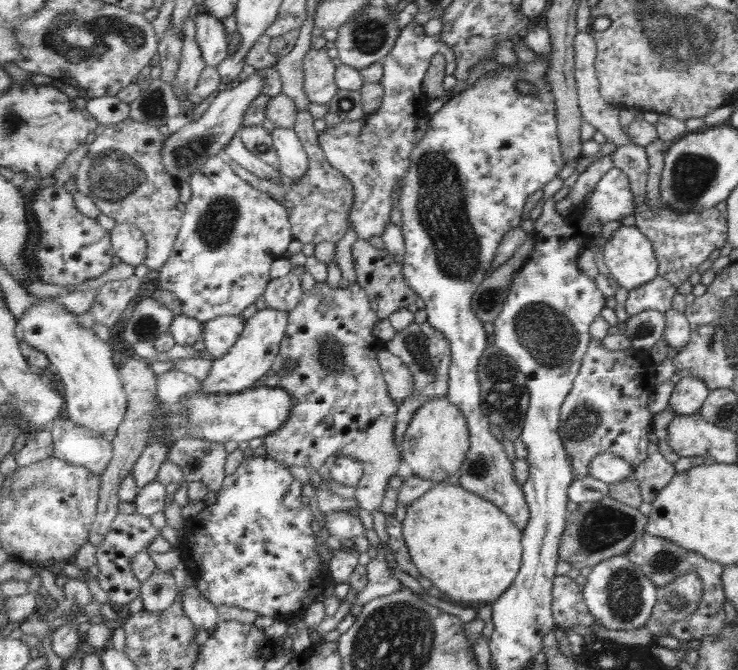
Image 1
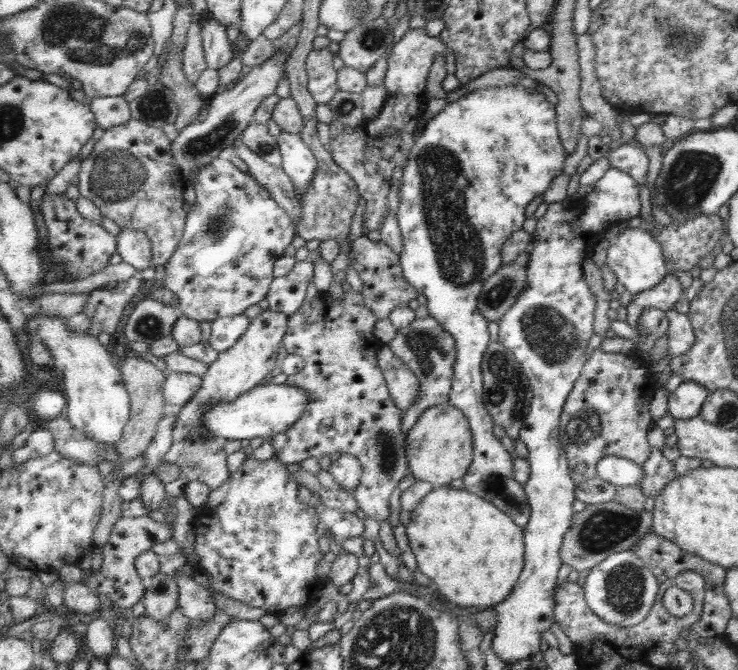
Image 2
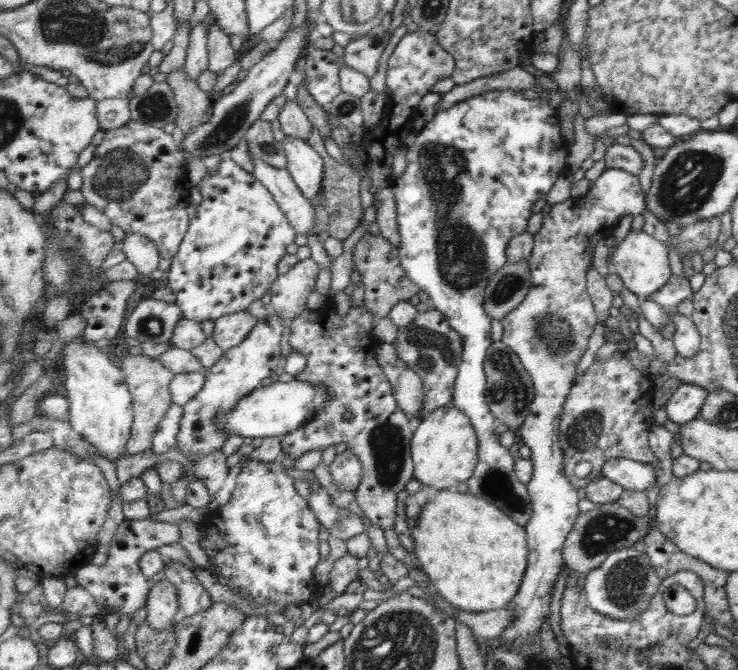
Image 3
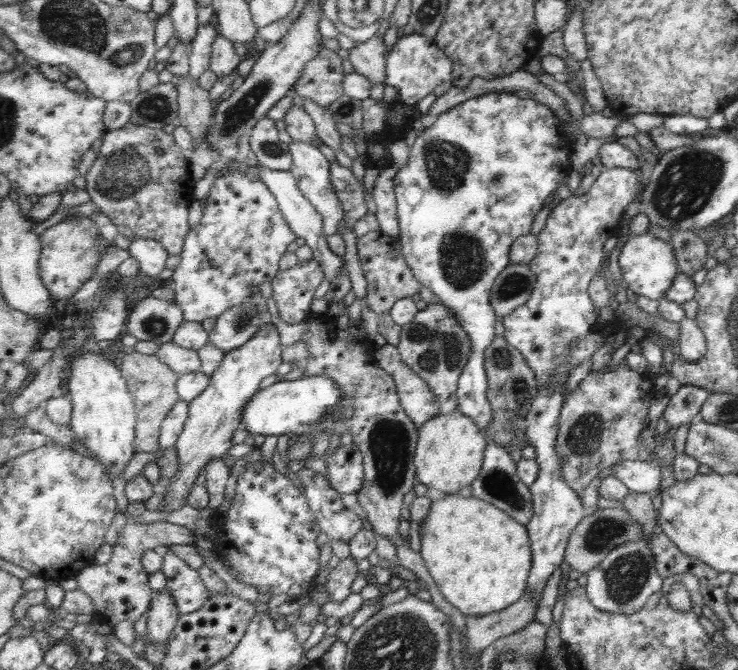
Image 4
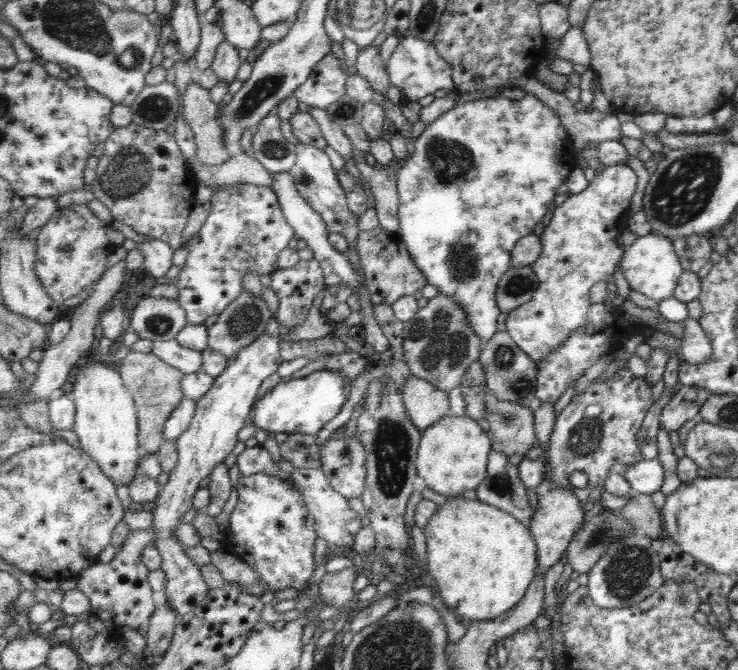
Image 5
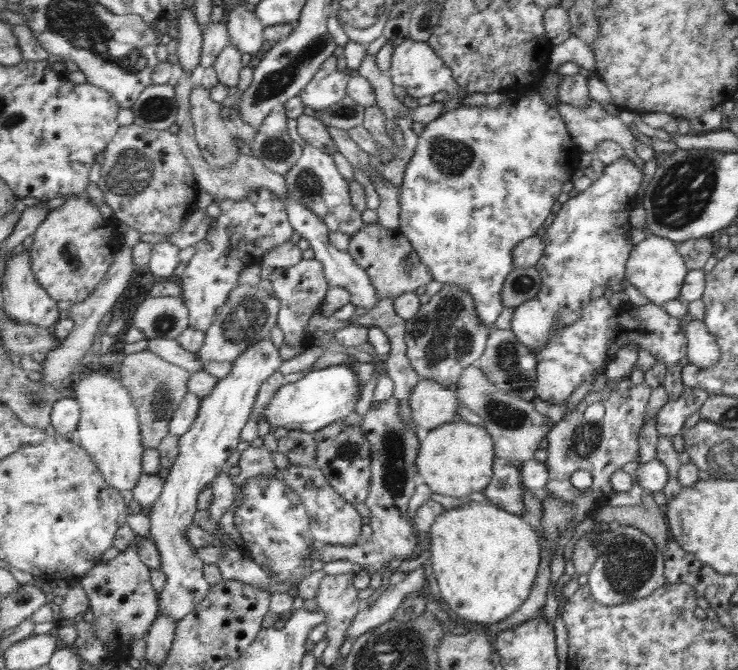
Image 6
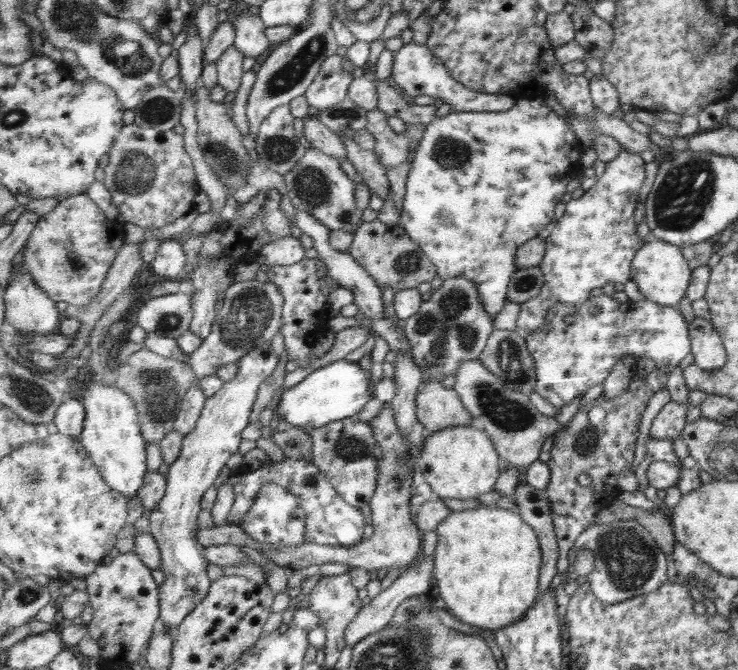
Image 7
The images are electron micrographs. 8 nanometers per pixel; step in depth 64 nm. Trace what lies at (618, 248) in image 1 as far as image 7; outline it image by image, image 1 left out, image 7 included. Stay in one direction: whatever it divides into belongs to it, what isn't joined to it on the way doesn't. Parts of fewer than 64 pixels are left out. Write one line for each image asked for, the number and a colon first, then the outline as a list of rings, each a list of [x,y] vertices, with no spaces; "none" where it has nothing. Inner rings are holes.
2: [[[625,228],[617,236],[617,240],[611,242],[611,246],[607,248],[607,266],[615,274],[619,290],[627,290],[631,292],[631,296],[653,288],[655,284],[659,284],[661,278],[667,276],[665,258],[659,244],[645,230],[639,228]]]
3: [[[629,232],[615,246],[615,250],[611,252],[611,260],[607,260],[607,262],[609,262],[611,272],[615,272],[621,278],[625,290],[633,292],[637,298],[647,298],[647,296],[655,294],[671,278],[667,252],[669,252],[669,248],[665,244],[657,242],[655,238],[647,236],[645,232]]]
4: [[[631,234],[621,248],[617,262],[619,262],[623,284],[627,286],[627,290],[631,290],[637,296],[655,300],[655,302],[663,298],[663,294],[669,290],[673,278],[679,274],[677,258],[673,254],[671,244],[661,242],[653,234]]]
5: [[[653,234],[635,238],[631,242],[631,246],[625,250],[619,268],[621,268],[621,272],[623,272],[631,290],[645,294],[647,298],[651,298],[655,302],[661,302],[661,300],[673,296],[673,288],[677,286],[679,276],[683,274],[679,258],[673,252],[671,240],[663,238],[663,236],[653,236]]]
6: [[[647,234],[645,240],[633,246],[625,262],[625,280],[631,286],[635,286],[647,300],[651,300],[651,304],[657,304],[657,306],[663,306],[667,300],[679,298],[679,288],[687,272],[689,270],[685,268],[679,252],[675,250],[675,244],[651,234]]]
7: [[[651,238],[639,250],[635,250],[635,256],[631,260],[631,282],[637,284],[645,300],[667,308],[677,308],[679,298],[685,296],[685,288],[689,286],[689,280],[691,280],[691,268],[683,258],[681,248]]]

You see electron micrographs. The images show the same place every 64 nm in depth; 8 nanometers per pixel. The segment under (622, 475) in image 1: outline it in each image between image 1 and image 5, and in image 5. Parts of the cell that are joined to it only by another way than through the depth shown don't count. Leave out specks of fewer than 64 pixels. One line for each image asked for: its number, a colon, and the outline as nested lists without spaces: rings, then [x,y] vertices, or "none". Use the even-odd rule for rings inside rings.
2: [[[603,456],[595,464],[597,478],[613,486],[639,486],[643,480],[643,470],[633,460],[623,460],[617,456]]]
3: [[[611,458],[601,466],[603,478],[623,486],[625,490],[649,490],[655,484],[657,472],[651,470],[649,464],[639,464],[635,460]]]
4: [[[657,456],[647,462],[637,460],[625,460],[611,466],[611,476],[615,476],[619,482],[623,482],[631,492],[649,494],[655,492],[661,484],[661,466],[657,464]]]
5: [[[641,460],[637,464],[629,464],[627,470],[623,472],[623,478],[627,480],[629,488],[635,494],[653,494],[661,490],[663,484],[663,466],[661,462],[655,460]]]

